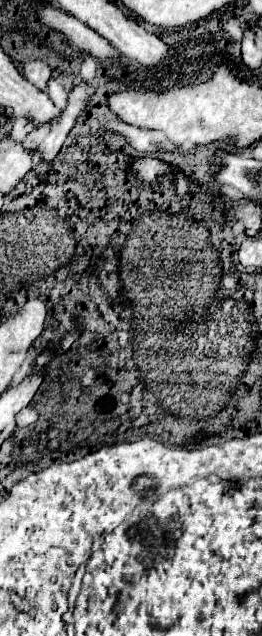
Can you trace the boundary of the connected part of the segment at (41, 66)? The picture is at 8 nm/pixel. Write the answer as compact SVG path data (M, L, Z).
M31 60L31 62L25 64L23 76L25 76L29 82L33 82L39 90L45 90L47 80L51 78L51 68L49 68L49 64L47 64L45 60Z

